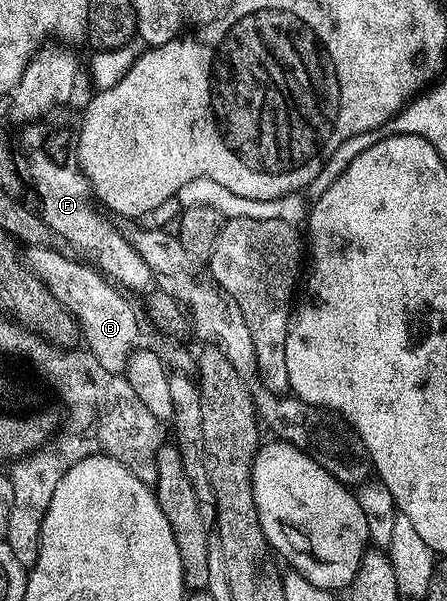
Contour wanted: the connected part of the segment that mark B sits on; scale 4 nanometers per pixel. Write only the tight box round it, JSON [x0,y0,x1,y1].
[40,249,137,374]

